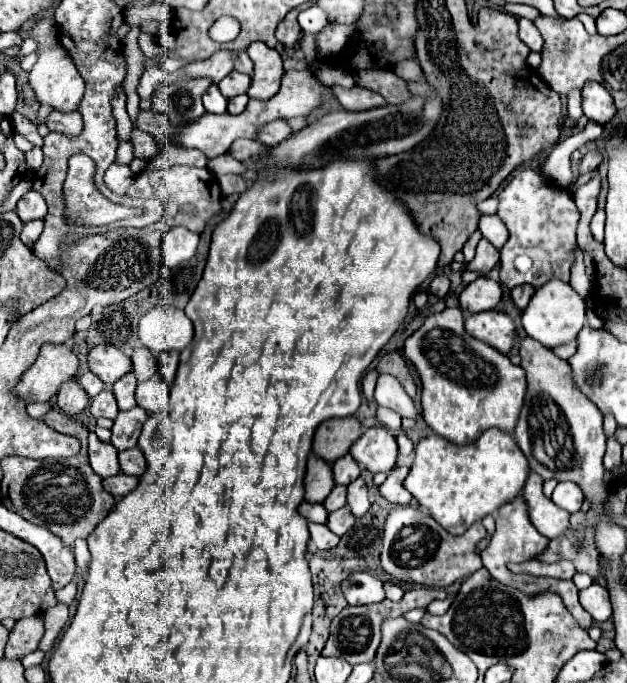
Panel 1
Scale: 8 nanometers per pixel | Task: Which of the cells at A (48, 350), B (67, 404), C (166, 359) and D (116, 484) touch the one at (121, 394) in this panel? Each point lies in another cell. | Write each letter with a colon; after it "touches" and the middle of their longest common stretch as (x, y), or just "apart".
A: apart
B: apart
C: apart
D: apart

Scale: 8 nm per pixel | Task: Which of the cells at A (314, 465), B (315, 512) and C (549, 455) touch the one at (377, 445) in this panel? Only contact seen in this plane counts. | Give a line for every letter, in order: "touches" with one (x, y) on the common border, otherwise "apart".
A: apart
B: apart
C: apart

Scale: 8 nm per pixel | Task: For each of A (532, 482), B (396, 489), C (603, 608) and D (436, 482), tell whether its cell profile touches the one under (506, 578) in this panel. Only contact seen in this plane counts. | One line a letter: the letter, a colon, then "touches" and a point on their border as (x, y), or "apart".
A: touches (529, 519)
B: apart
C: touches (584, 609)
D: touches (506, 503)

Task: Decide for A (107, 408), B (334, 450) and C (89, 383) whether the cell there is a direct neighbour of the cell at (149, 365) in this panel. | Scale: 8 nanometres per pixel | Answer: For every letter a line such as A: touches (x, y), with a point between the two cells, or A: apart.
A: apart
B: apart
C: apart

